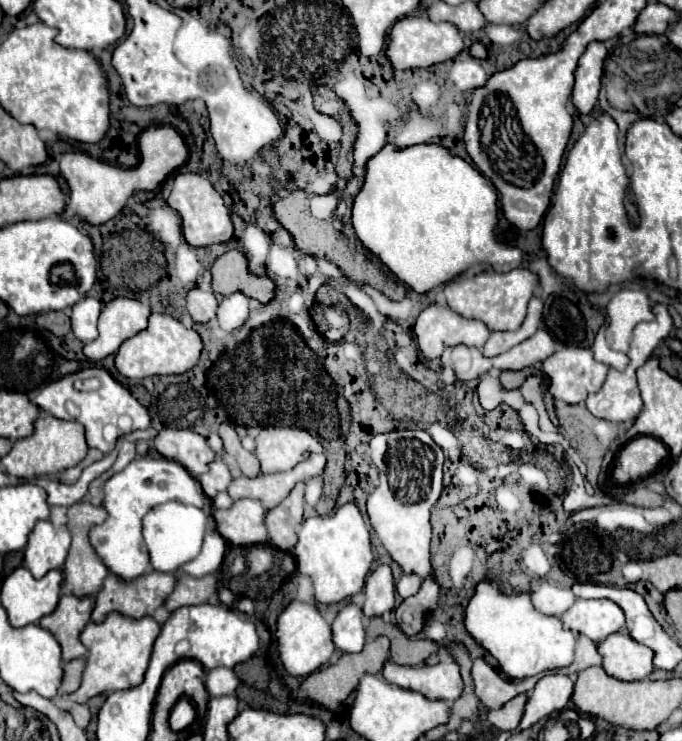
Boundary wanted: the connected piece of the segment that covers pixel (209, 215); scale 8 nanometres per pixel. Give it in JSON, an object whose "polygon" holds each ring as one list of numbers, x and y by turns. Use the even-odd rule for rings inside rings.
{"polygon":[[180,173,174,179,174,187,168,197,168,205,180,213,184,237,192,247,226,243,234,233,232,221,230,221,230,211,224,205,220,193,212,187,212,183,206,177,202,177,198,173]]}

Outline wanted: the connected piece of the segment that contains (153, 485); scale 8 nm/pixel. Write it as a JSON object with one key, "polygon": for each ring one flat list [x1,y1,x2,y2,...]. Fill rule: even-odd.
{"polygon":[[138,457,124,471,112,475,104,483,104,509,108,511,108,519,90,531,90,543,110,573,118,575,122,581,132,581,150,571,150,565,142,565,142,551,136,539,142,537,142,517,152,507,168,501,182,501,196,507,206,507,206,511,210,511,210,501,200,483,172,459]]}

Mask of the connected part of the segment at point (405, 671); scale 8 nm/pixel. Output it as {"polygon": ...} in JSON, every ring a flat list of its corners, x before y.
{"polygon":[[386,661,382,675,388,683,424,693,430,699,456,701,464,689,460,667,456,661,446,661,428,667,404,667]]}

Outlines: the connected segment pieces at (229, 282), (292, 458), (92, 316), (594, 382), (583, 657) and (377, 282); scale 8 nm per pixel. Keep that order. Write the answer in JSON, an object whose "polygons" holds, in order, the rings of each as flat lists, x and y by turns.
{"polygons":[[[230,249,214,261,214,265,212,265,212,287,214,287,214,293,218,293,218,295,232,295,234,291,242,291,246,297,254,297,260,303,268,303,276,295,276,283,268,275,254,275,248,269,248,259,238,249]],[[264,427,256,437,256,457,262,473,288,471,312,453,324,453,322,443,298,427]],[[84,297,80,299,70,313,72,319,72,333,82,341,82,343,90,343,98,337,98,315,100,315,100,301,94,297]],[[566,345,542,363,542,373,548,377,548,391,552,393,554,399,564,401,564,403,582,403,582,401,586,401,586,397,590,393,600,391,600,387,606,379,606,373,608,373,608,365,594,361,592,351,586,347,568,347]],[[580,635,580,637,578,637,578,645,576,645,574,663,572,663,570,667,560,669,560,671,566,673,566,675,576,675,578,671,588,669,588,667,592,667,592,665,602,665,602,657,600,657,600,653,598,653,596,647,598,647,598,645,596,645,594,641,590,641,588,637]],[[302,219,302,227,296,227,292,225,290,221,290,227,284,227,292,237,294,237,294,243,296,247,302,251,302,253,308,253,312,257,322,257,322,259,328,259,330,263,334,263,350,281,356,281,360,285,370,285,378,291,382,291,384,295,388,295,392,301,400,301,404,299,406,295,406,289,404,287,386,287,388,283,388,277,372,263,368,261,362,253,352,253,350,251,350,241,344,233,340,233,338,229,334,229,332,225,332,219]]]}

